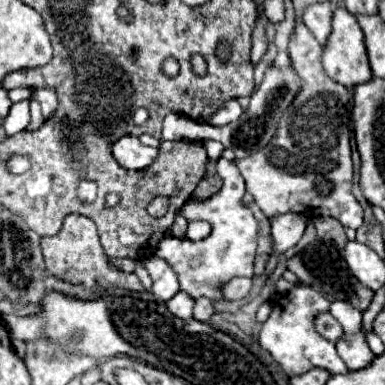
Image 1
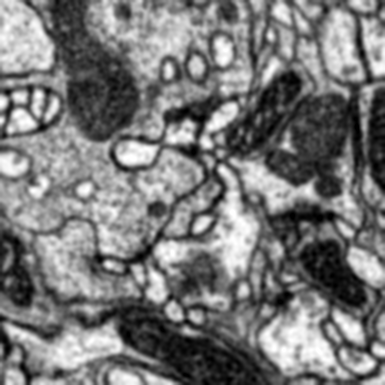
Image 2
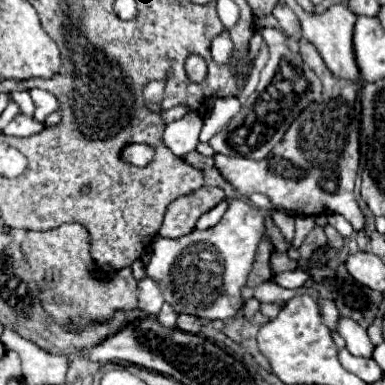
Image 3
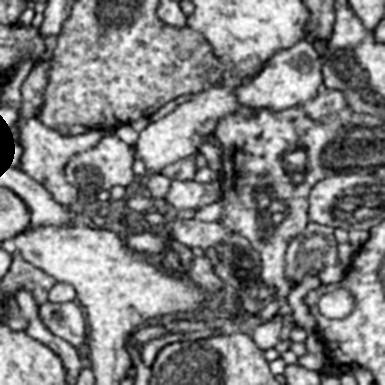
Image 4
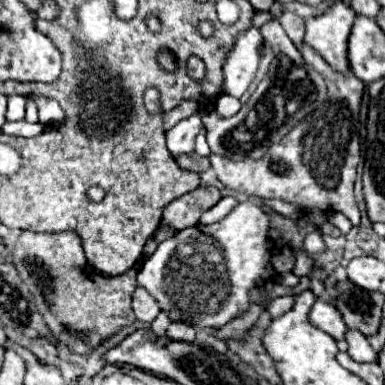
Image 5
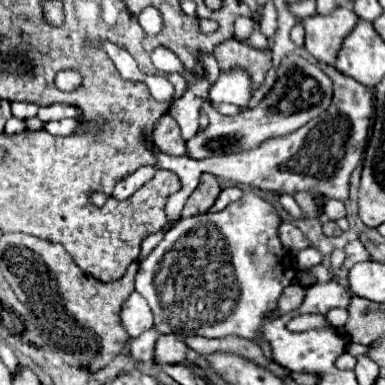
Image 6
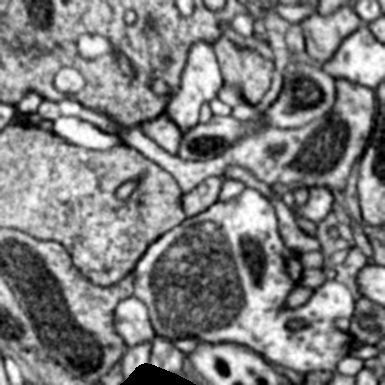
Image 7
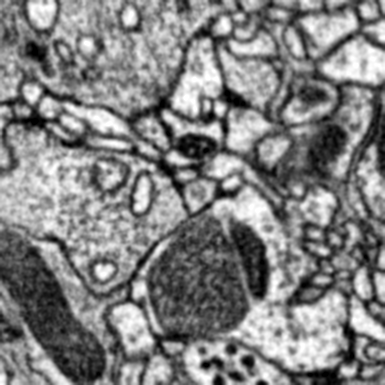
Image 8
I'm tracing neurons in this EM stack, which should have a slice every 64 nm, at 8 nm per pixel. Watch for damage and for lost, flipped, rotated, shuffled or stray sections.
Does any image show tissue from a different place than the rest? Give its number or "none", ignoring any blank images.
4

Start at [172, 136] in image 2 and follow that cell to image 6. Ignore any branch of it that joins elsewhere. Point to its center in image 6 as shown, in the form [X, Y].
[187, 111]

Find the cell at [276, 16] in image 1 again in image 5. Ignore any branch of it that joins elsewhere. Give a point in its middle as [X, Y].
[294, 26]

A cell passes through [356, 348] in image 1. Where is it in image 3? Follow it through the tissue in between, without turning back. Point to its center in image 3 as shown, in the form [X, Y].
[368, 370]

